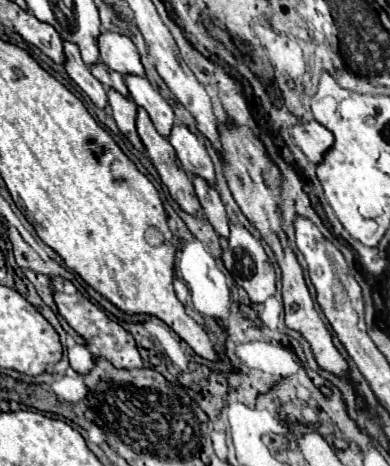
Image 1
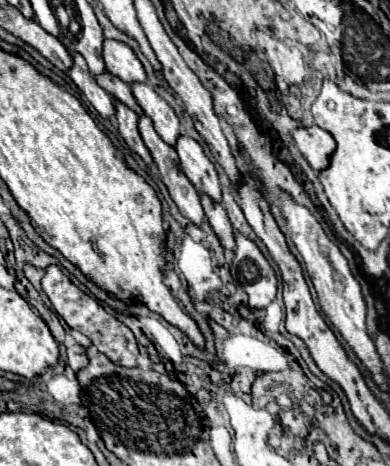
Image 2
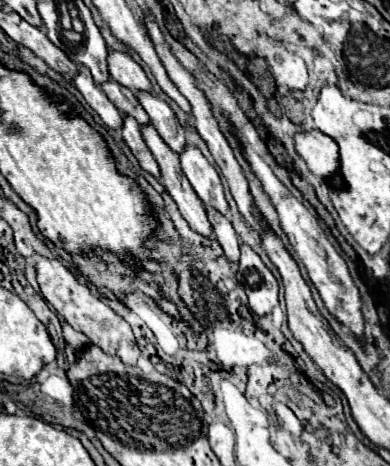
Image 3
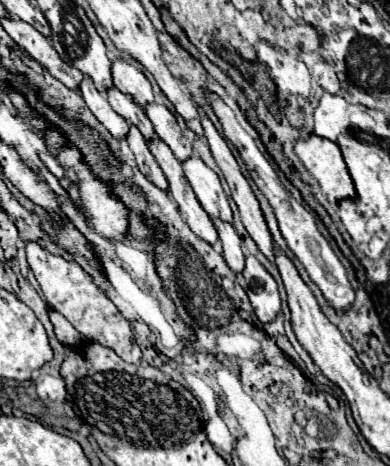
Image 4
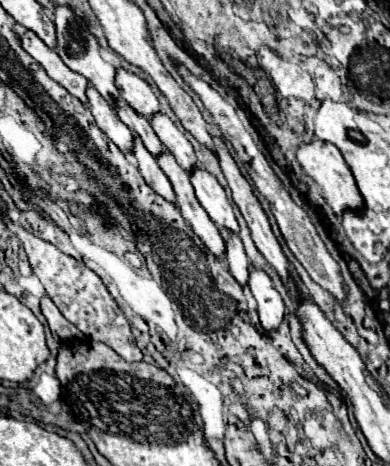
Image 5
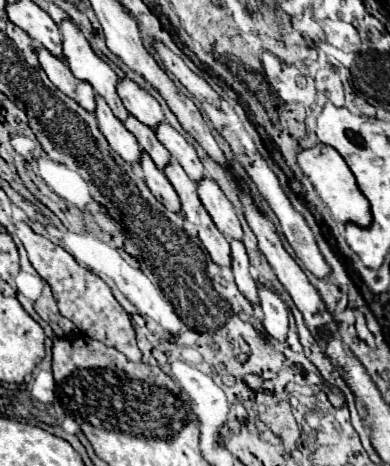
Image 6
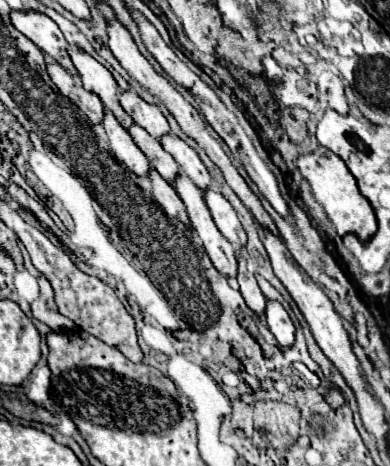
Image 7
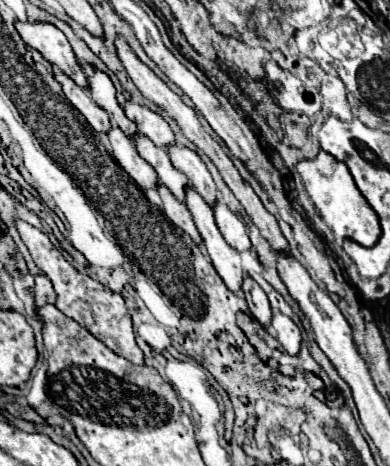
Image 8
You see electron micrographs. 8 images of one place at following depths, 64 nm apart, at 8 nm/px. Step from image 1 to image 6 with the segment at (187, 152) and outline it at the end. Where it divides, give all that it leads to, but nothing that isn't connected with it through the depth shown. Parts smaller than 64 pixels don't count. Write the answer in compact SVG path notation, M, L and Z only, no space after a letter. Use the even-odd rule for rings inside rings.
M210 178L200 180L198 182L198 196L200 196L204 208L208 210L208 214L212 216L216 228L232 240L242 240L244 232L242 232L240 220L236 216L236 210L230 204L230 200L224 196L224 192L218 188L218 184Z

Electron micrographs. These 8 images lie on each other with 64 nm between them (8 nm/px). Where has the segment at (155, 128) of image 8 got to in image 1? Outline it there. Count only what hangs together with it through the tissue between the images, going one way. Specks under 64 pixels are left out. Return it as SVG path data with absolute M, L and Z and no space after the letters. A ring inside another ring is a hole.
M102 32L98 38L98 44L100 44L100 58L108 68L116 70L122 76L128 76L128 74L144 76L138 50L128 36Z

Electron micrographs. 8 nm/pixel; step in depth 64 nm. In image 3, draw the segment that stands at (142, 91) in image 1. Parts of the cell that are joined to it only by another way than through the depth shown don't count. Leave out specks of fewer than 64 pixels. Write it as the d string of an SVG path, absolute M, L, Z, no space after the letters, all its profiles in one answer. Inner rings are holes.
M138 92L138 102L142 104L142 108L146 110L146 114L150 116L152 126L158 130L158 134L162 136L162 140L176 152L180 154L184 150L186 138L184 138L184 128L180 126L178 118L174 116L172 108L164 102L154 98L148 92Z

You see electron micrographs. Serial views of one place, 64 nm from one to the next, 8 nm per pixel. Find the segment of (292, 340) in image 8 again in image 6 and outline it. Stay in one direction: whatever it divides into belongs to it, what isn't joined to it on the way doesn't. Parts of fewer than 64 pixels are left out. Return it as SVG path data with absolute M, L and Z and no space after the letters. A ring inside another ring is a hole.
M258 286L258 294L260 294L260 306L262 306L262 312L264 312L264 328L266 332L284 342L286 340L286 334L288 334L288 310L284 306L284 302L280 300L278 294L274 294L272 290L264 288L264 286Z

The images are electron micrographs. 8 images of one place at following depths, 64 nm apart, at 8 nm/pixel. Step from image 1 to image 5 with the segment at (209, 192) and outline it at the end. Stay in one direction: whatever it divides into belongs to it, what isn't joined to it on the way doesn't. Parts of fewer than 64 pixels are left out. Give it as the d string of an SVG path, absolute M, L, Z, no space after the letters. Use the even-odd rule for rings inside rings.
M226 228L220 230L224 242L226 242L226 262L228 262L228 268L232 272L232 276L236 278L236 282L240 286L248 286L248 258L246 258L246 252L244 252L244 246L242 246L242 240L228 232Z

